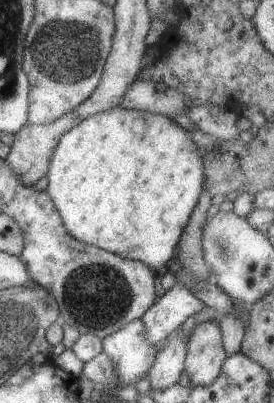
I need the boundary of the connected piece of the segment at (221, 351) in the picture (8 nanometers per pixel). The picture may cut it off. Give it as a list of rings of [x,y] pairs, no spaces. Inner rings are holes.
[[[213,320],[196,324],[191,331],[185,369],[196,385],[212,383],[227,358],[220,323]]]

